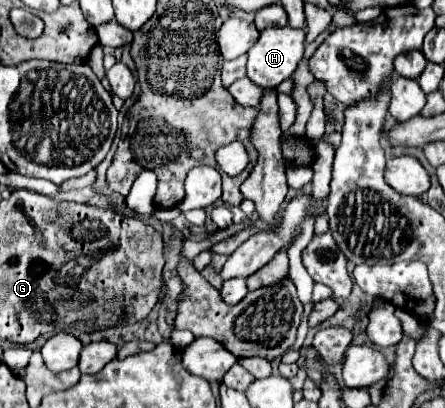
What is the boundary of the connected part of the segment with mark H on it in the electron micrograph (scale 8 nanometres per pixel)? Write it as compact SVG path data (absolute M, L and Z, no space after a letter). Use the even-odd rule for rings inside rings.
M290 26L262 30L260 40L248 52L248 78L262 88L276 88L282 80L288 80L304 56L304 36L304 30Z

